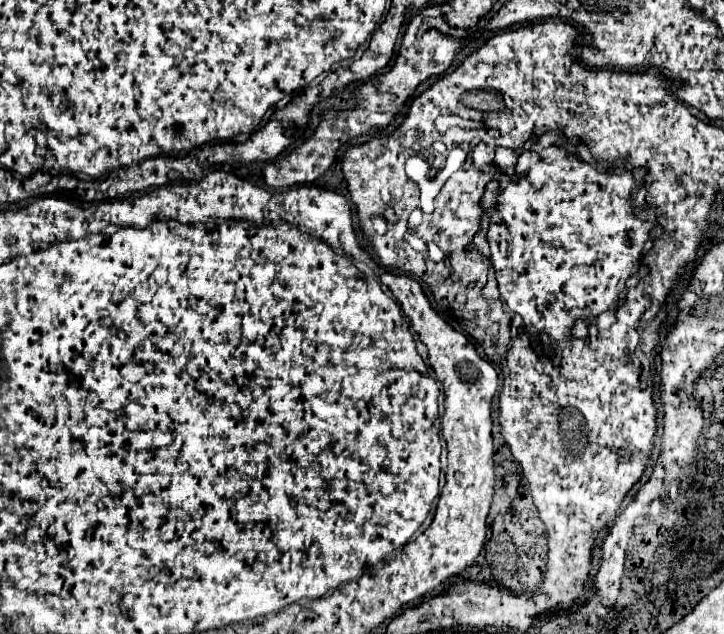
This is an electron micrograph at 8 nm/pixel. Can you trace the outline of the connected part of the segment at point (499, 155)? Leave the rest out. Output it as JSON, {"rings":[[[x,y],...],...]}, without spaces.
{"rings":[[[498,147],[495,150],[495,159],[493,160],[494,165],[501,168],[503,172],[507,171],[507,174],[514,180],[514,176],[516,177],[515,166],[517,163],[518,156],[524,151],[523,149],[518,149],[514,151],[511,149],[506,149],[504,147]]]}

